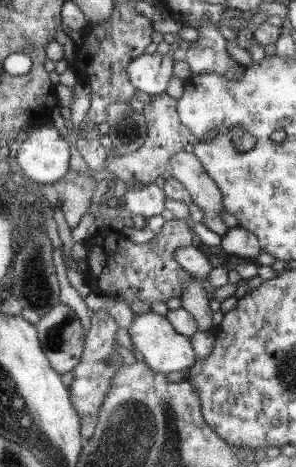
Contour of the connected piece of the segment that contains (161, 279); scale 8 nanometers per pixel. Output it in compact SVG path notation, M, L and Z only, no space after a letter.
M173 218L164 222L159 234L154 234L150 241L143 244L133 243L121 231L110 228L100 229L84 242L87 248L84 259L88 270L86 279L90 280L91 274L92 291L125 302L128 306L137 300L151 304L181 298L184 282L193 277L173 257L175 249L195 242L195 232L183 219Z

